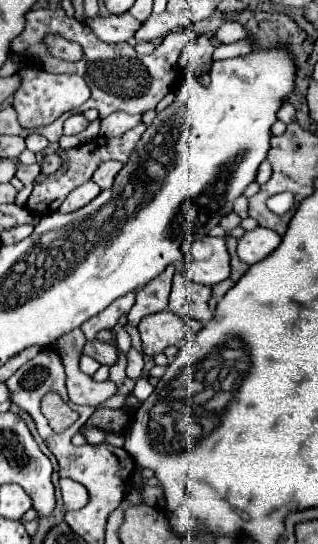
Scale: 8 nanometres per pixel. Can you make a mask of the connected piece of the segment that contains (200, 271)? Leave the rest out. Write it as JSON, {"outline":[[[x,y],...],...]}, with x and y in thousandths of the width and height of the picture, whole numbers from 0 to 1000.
{"outline":[[[645,434],[638,445],[664,449],[670,467],[651,478],[613,478],[601,463],[582,463],[582,485],[575,500],[588,511],[601,511],[619,522],[638,526],[676,526],[720,511],[720,467],[708,456],[708,438],[664,438]]]}

